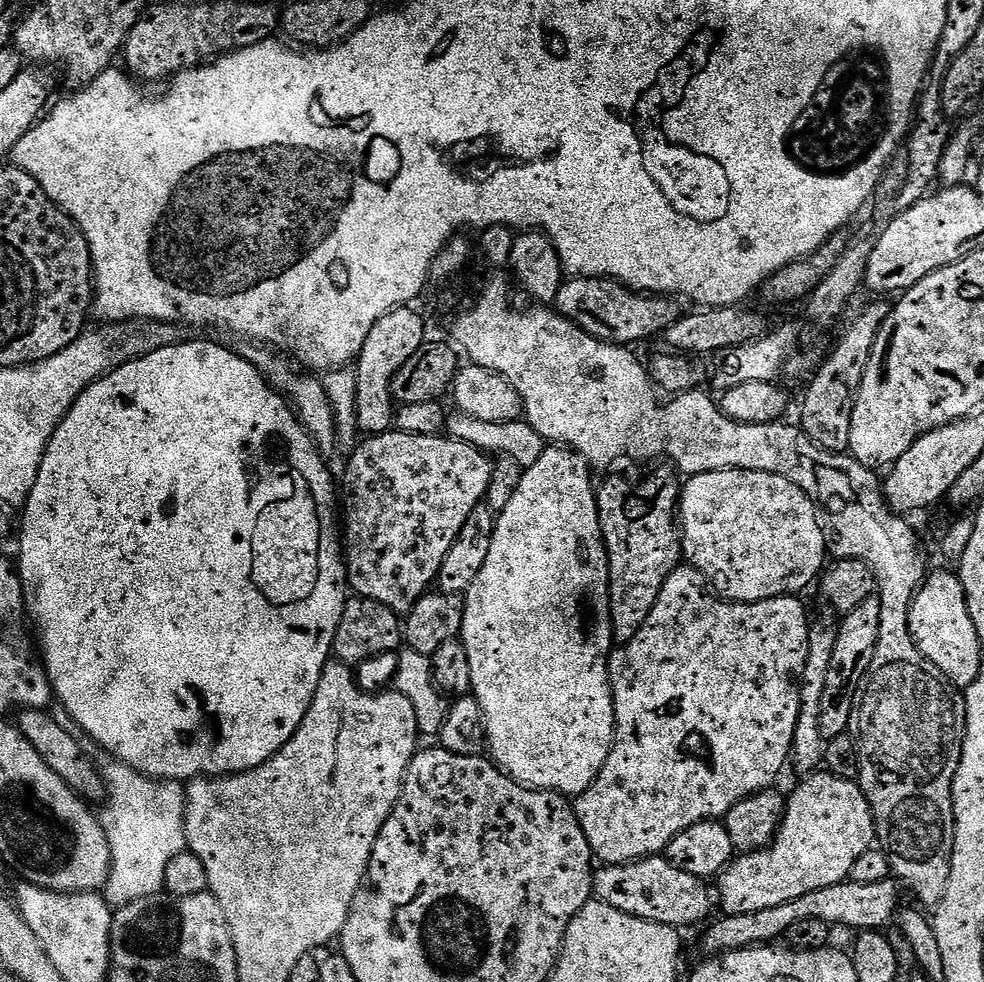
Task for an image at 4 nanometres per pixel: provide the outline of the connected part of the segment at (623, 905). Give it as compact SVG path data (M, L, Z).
M660 854L639 862L597 867L592 878L595 899L631 916L670 924L677 930L685 930L691 924L703 925L709 919L710 900L703 884L701 877L678 870Z

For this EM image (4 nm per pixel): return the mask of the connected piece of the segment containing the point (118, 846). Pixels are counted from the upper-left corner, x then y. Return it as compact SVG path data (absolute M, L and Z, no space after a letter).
M137 779L136 789L132 792L132 800L112 800L108 804L108 820L106 816L106 831L108 834L108 845L112 851L112 870L108 873L108 882L102 889L102 895L113 909L119 910L125 908L128 904L138 902L147 896L161 895L162 887L164 885L164 878L166 876L166 866L170 866L170 862L178 855L179 852L185 851L186 841L184 839L184 805L186 803L186 788L180 782L149 782L147 779Z

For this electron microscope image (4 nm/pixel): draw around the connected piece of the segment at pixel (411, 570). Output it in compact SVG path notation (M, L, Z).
M387 430L379 434L368 436L352 452L348 465L344 468L344 488L342 484L342 508L344 504L344 540L342 548L346 553L348 566L348 583L351 591L357 597L373 600L382 606L386 606L397 614L407 614L421 596L425 595L433 587L435 578L440 570L443 560L456 539L459 537L465 522L472 516L475 509L481 507L480 499L488 492L488 483L492 480L492 468L488 465L489 457L479 448L473 445L463 444L461 441L449 439L441 434L435 436L421 436L418 433L408 433L403 430Z

